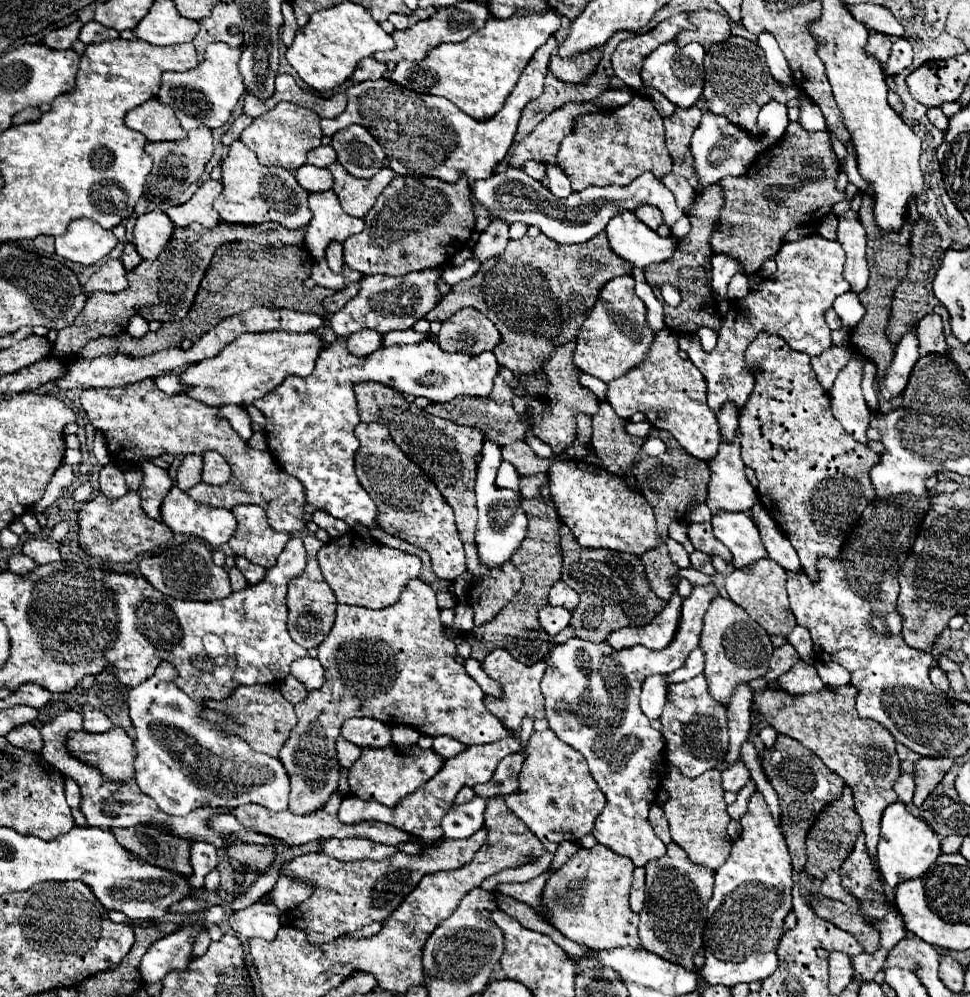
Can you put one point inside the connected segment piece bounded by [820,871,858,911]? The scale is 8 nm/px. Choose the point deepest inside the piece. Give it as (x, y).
(831, 887)

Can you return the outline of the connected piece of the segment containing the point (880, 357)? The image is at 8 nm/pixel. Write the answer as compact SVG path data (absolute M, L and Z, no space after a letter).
M864 195L864 201L862 201L862 207L858 211L860 215L860 223L864 225L866 229L866 235L868 235L868 249L866 249L866 259L868 259L868 267L870 267L870 281L868 281L868 287L858 295L860 297L860 303L864 305L866 313L860 321L860 325L856 325L856 329L852 329L850 333L850 345L860 353L864 355L866 359L874 361L876 367L878 367L878 377L884 375L886 367L890 365L892 357L894 357L894 351L892 351L892 345L890 341L886 339L886 325L888 325L888 315L890 315L890 301L892 301L892 293L894 293L894 287L900 283L900 279L906 275L906 267L908 267L908 261L910 261L910 235L912 235L912 223L906 221L902 233L886 233L884 237L880 237L880 229L878 225L874 225L874 217L872 217L872 197L870 195Z

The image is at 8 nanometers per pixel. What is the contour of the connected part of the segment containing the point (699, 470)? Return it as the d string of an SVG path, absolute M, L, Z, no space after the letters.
M606 401L600 403L600 411L592 417L592 449L598 453L600 465L614 475L626 473L626 471L634 473L634 477L638 479L638 485L640 485L640 493L654 507L658 533L666 541L668 539L668 533L666 533L668 525L672 521L682 519L690 505L706 501L706 493L708 493L706 487L710 481L710 469L708 469L706 461L700 461L700 459L692 457L690 453L686 453L668 431L652 429L648 437L658 437L666 443L666 453L662 457L646 455L642 451L642 445L646 439L628 435L626 433L626 419L618 417Z

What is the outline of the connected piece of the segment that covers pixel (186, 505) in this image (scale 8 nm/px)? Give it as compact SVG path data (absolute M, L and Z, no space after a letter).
M172 487L162 503L162 519L176 533L190 533L206 539L212 547L220 547L236 533L236 519L228 509L212 509L196 503L178 487Z

